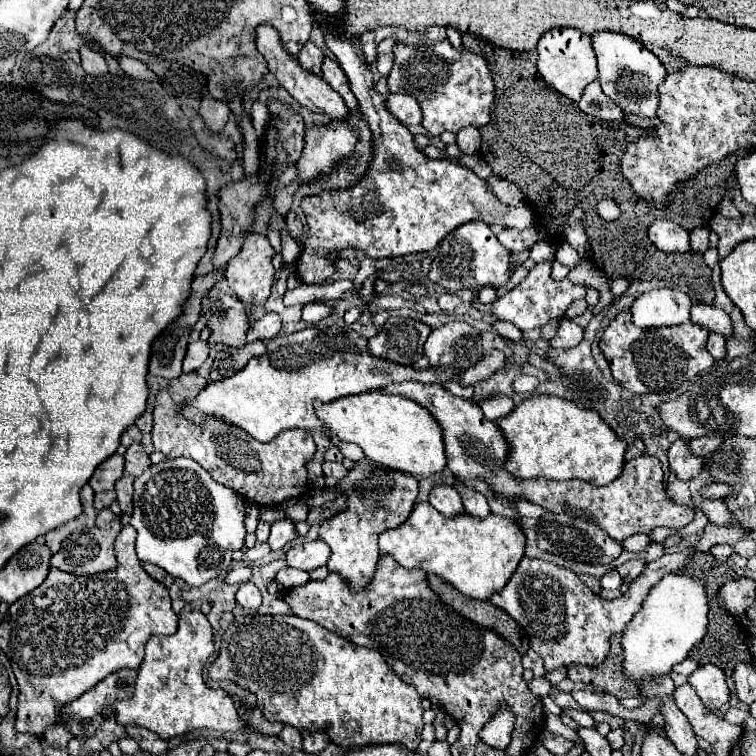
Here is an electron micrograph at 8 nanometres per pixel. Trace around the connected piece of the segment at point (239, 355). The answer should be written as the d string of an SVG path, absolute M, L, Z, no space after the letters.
M260 340L250 342L246 348L232 348L232 346L220 348L214 362L212 362L210 380L222 380L222 378L228 378L228 376L236 374L238 370L244 368L244 364L250 358L262 356L264 352L266 352L266 348L264 348L264 344Z

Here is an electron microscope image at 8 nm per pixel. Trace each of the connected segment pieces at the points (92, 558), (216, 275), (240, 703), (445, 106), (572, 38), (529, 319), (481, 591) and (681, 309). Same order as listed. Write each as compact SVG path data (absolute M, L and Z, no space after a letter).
M104 508L104 510L98 512L96 524L92 528L86 528L86 530L80 530L80 532L72 532L62 542L60 552L52 556L50 564L54 568L60 568L60 570L70 572L70 574L78 574L78 576L82 576L82 574L84 576L92 576L92 574L98 574L98 572L114 570L118 566L116 552L114 552L114 540L116 540L116 536L118 536L120 530L122 530L120 516L112 514L110 508Z
M212 270L208 276L196 276L192 280L192 290L190 290L190 298L186 298L184 306L182 306L182 314L164 330L156 336L156 340L152 342L152 354L150 354L150 374L152 376L164 376L164 378L178 378L182 374L182 360L186 356L186 346L188 346L188 336L192 326L196 324L198 316L200 316L200 298L224 276L224 270Z
M208 680L208 686L210 686L210 688L220 688L220 686L222 686L222 688L232 696L240 718L242 718L252 730L256 730L256 732L260 732L260 734L266 734L266 736L278 736L280 730L284 728L282 722L270 722L270 720L266 720L264 714L262 714L262 710L260 710L258 704L256 704L256 696L254 696L252 692L248 692L248 690L240 688L240 686L236 686L234 682L214 682L214 680Z
M448 40L434 48L410 48L394 46L394 66L388 74L390 92L410 94L420 102L422 126L428 136L440 136L442 132L458 134L460 128L482 128L490 122L490 106L494 102L494 78L482 56L468 50L458 52Z
M568 28L548 30L548 34L542 34L538 42L538 72L562 96L578 102L584 88L596 80L596 56L592 50L590 36L580 34L580 30Z
M544 262L544 264L536 264L528 276L512 290L508 290L504 296L500 296L496 302L492 304L482 304L478 300L478 296L472 298L472 306L484 314L494 314L498 320L506 320L506 322L512 322L516 324L522 332L528 332L528 330L534 330L534 328L542 328L548 320L552 318L562 318L566 308L578 300L578 298L584 298L586 296L586 286L582 284L574 284L570 282L568 278L562 280L562 282L554 282L550 278L550 262Z
M418 502L402 526L380 534L378 546L382 554L390 554L404 568L420 568L428 574L436 574L464 596L488 600L500 592L516 572L524 556L524 540L524 532L510 518L496 514L482 520L470 514L446 518L428 502Z
M660 288L640 294L632 304L632 322L640 328L658 328L690 322L692 300L688 294L672 288Z

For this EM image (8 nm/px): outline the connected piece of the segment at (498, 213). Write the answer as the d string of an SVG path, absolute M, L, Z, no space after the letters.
M324 32L324 40L346 72L350 90L358 98L360 111L372 132L374 154L360 182L350 188L322 190L316 196L304 196L302 212L306 216L308 238L296 260L296 274L304 284L324 284L336 272L336 252L348 246L362 250L370 258L388 258L434 250L448 232L470 220L517 230L535 225L535 214L529 207L500 204L488 184L470 168L448 160L428 160L416 148L408 128L386 110L384 96L372 90L372 72L362 60L364 54L360 52L358 38L338 38L334 32Z

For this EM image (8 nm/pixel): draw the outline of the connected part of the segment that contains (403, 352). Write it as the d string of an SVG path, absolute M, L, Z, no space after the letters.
M402 316L390 318L390 332L380 330L368 340L368 350L372 356L390 360L396 364L412 366L422 358L422 346L430 336L432 328Z

